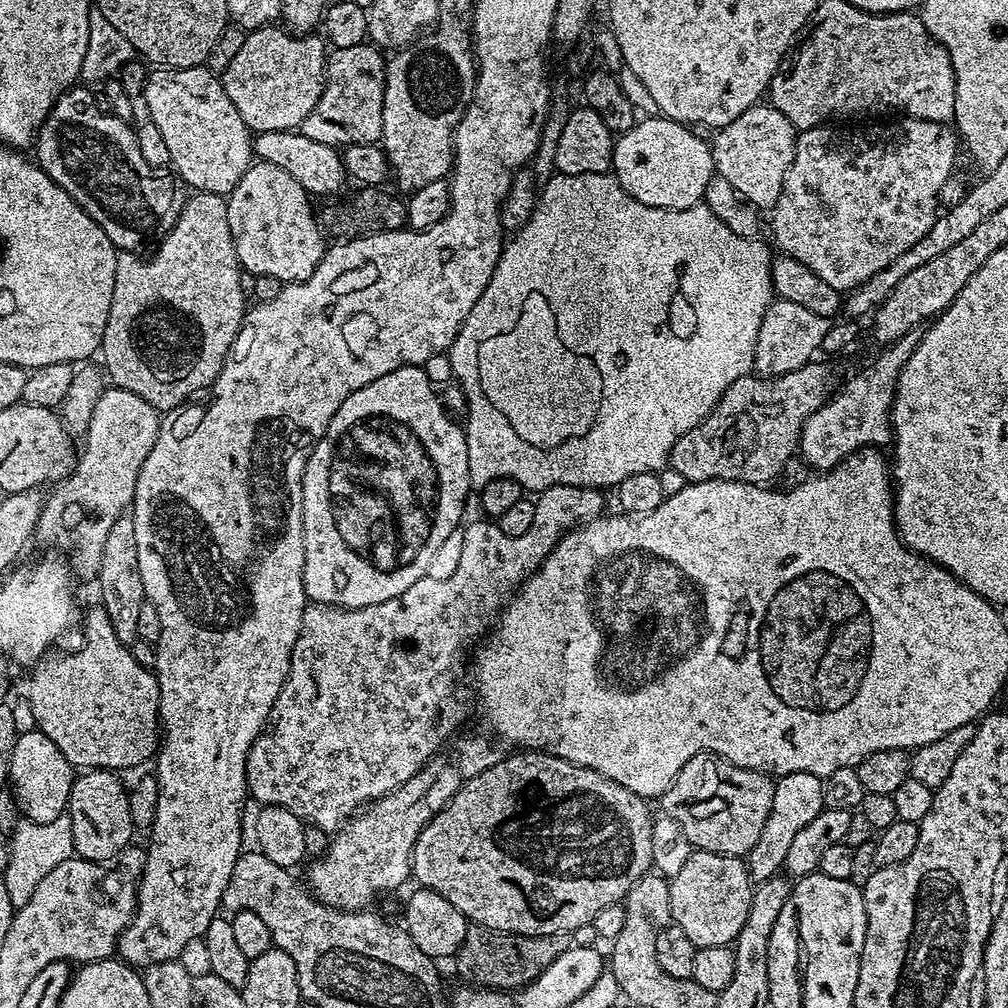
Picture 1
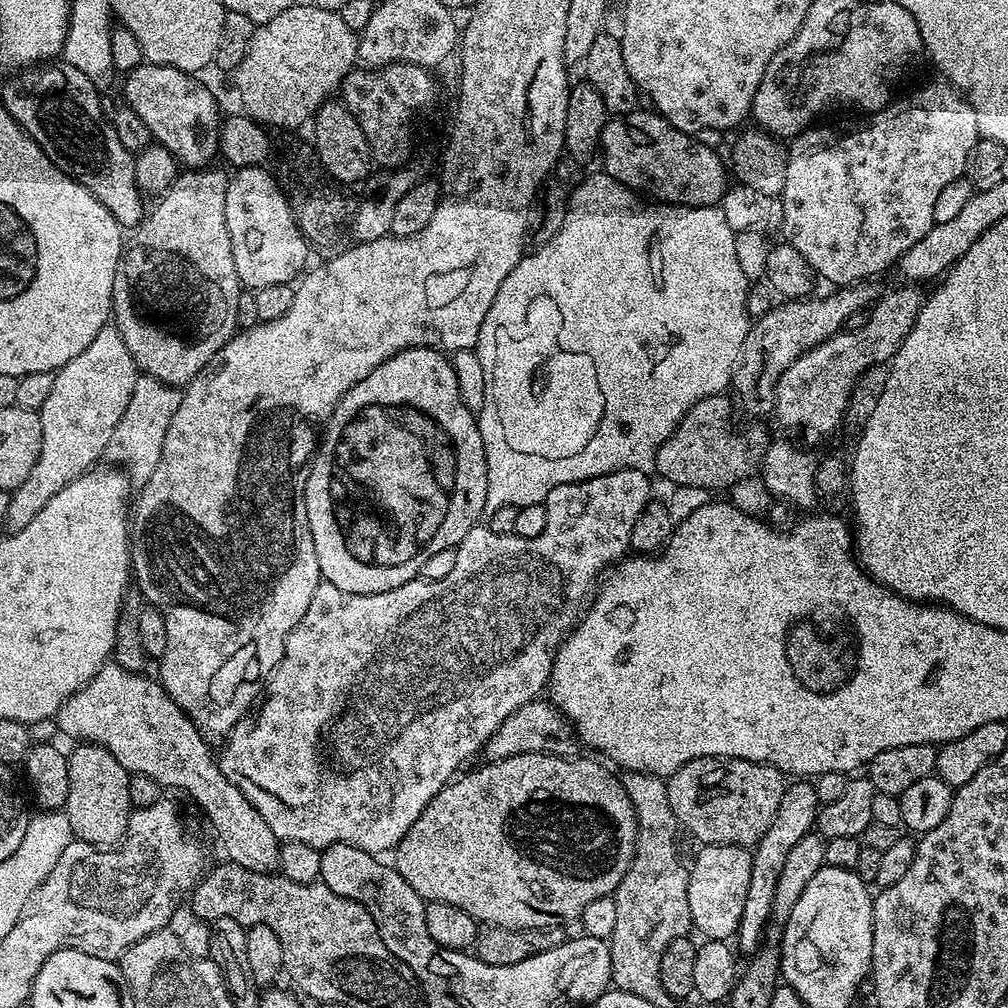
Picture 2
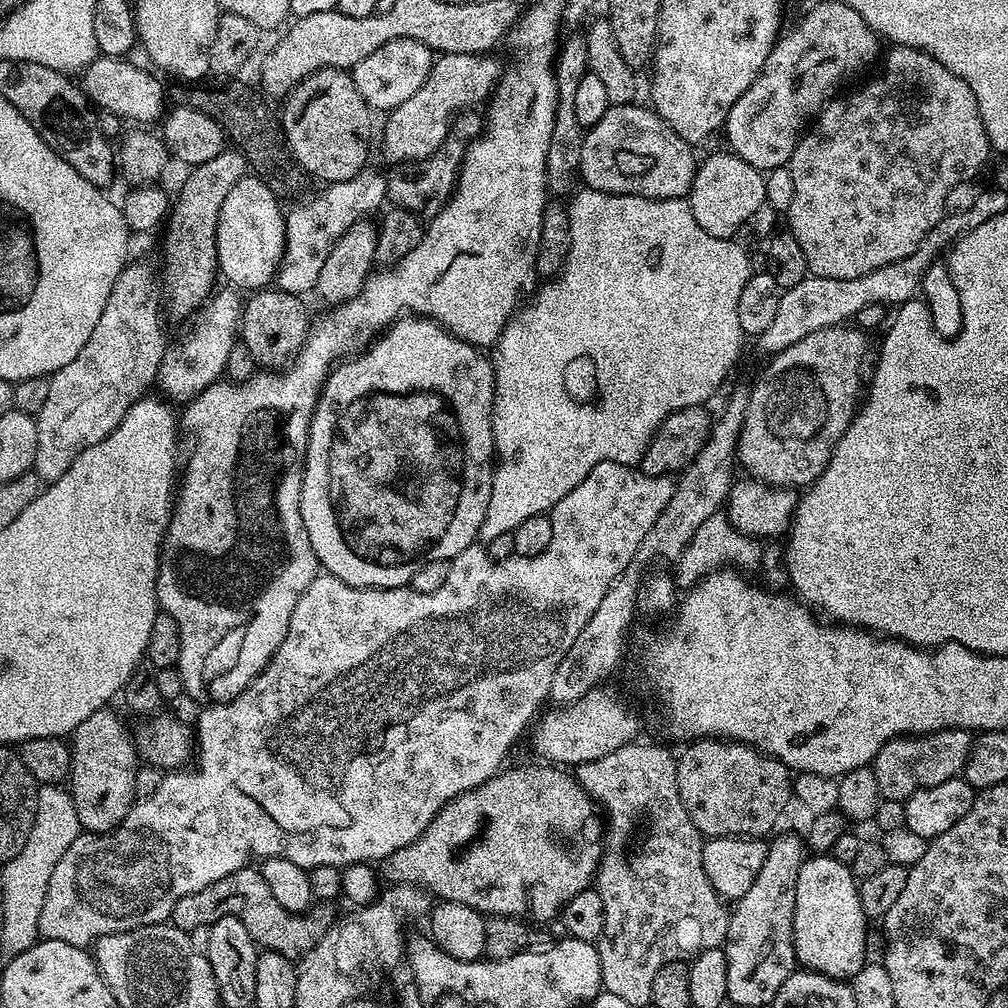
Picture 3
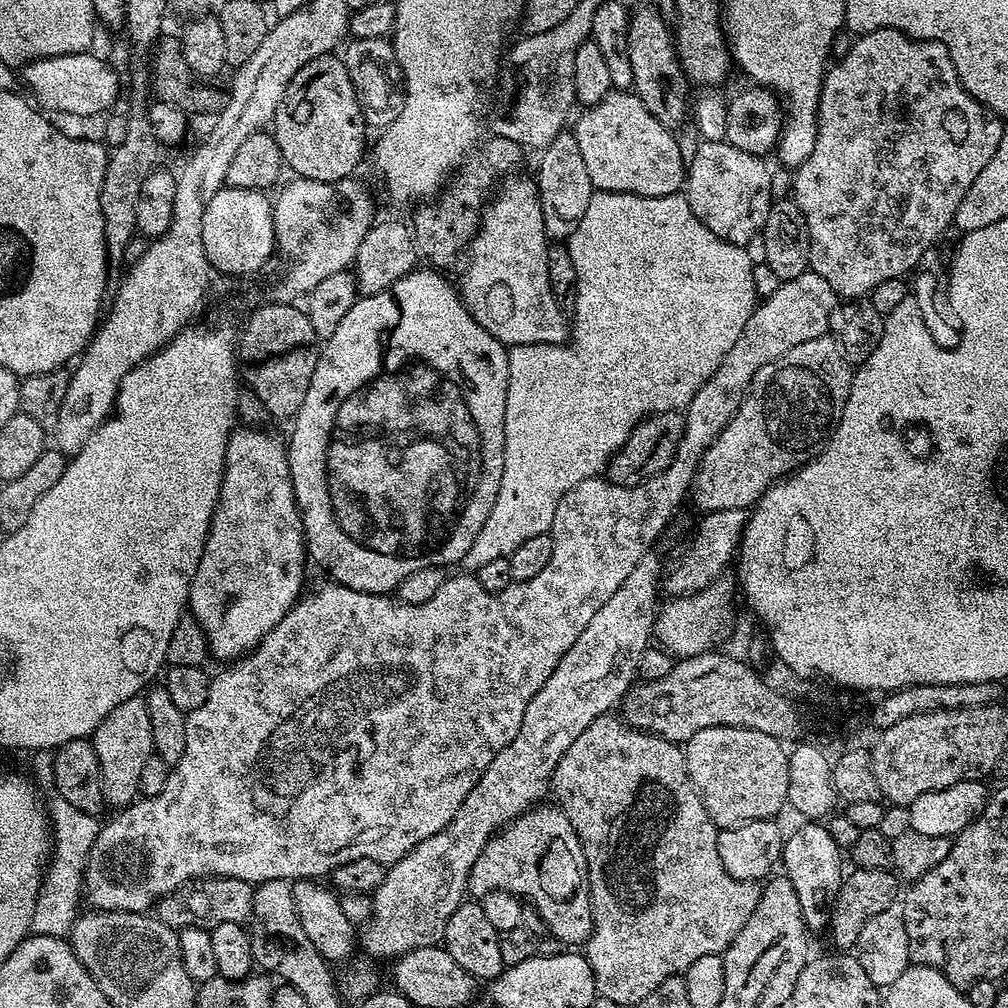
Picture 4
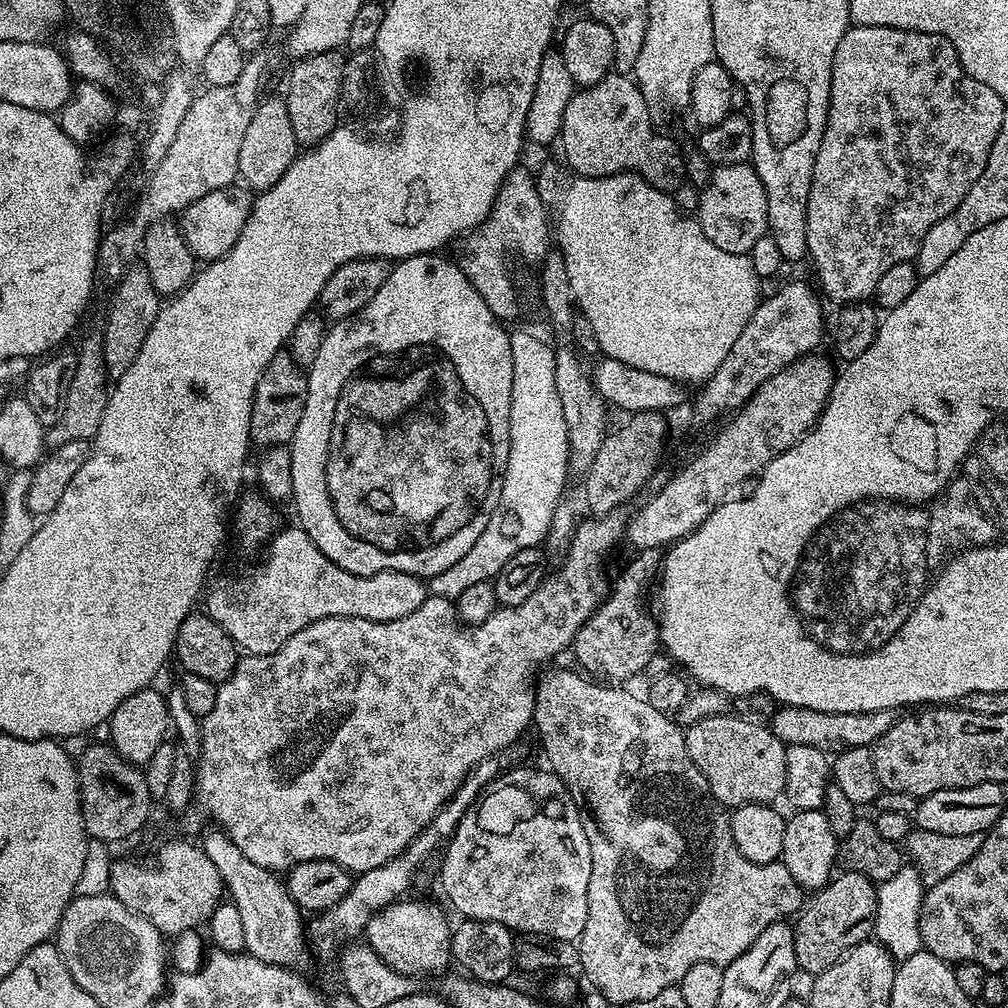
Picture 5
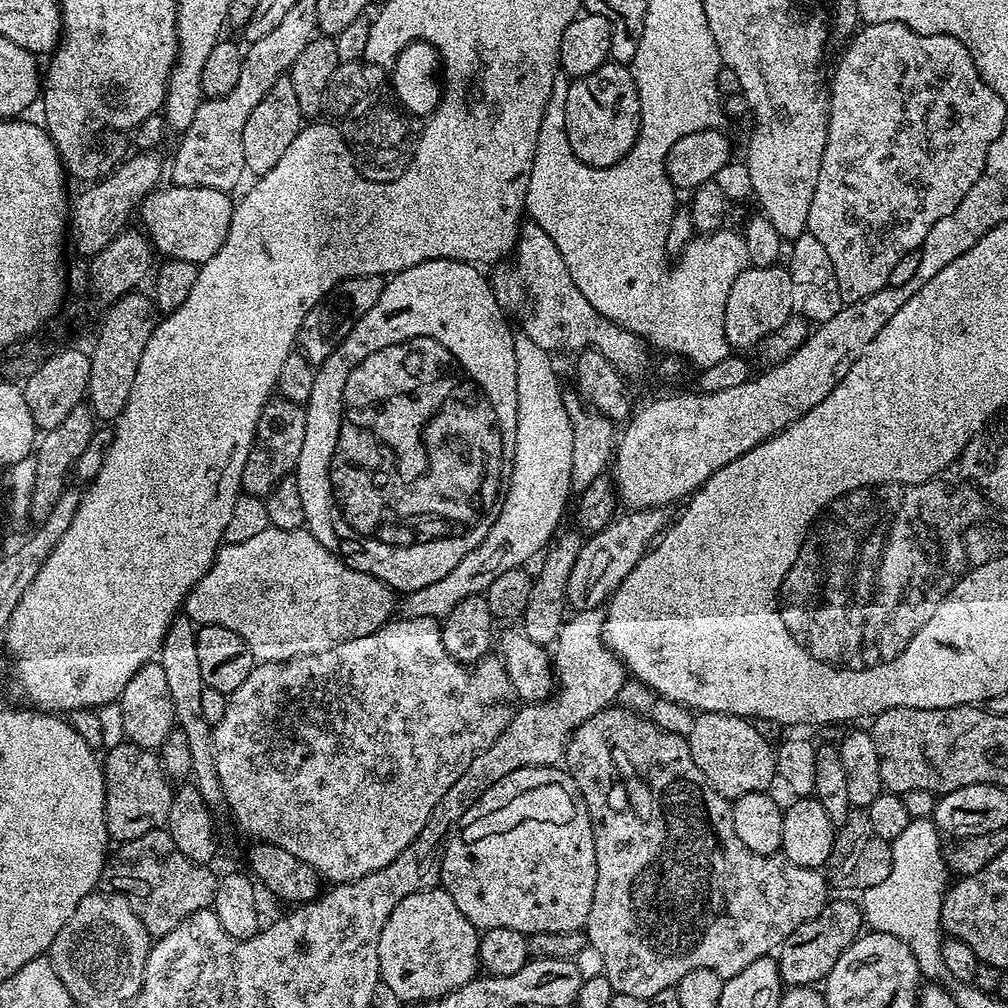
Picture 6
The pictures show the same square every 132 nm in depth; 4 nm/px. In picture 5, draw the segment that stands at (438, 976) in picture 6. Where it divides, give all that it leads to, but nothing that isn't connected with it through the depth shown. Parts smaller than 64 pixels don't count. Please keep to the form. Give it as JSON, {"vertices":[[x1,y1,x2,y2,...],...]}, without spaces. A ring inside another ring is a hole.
{"vertices":[[401,898,395,904,378,910,364,928,366,943,394,970,404,976,423,978,427,972,443,973,449,963,453,963,452,930,444,912,436,904,424,900]]}

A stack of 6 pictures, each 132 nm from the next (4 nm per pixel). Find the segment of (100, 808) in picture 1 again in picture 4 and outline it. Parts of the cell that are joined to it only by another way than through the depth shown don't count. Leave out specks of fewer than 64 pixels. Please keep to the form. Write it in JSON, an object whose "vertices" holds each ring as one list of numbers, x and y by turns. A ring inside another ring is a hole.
{"vertices":[[140,696,114,706,104,721,96,727,91,737,94,754,98,754,100,775,104,781,104,798,109,805,127,806,137,799,140,787,138,774,142,774,142,765,146,758,154,755,152,735,150,734,150,714,146,702]]}

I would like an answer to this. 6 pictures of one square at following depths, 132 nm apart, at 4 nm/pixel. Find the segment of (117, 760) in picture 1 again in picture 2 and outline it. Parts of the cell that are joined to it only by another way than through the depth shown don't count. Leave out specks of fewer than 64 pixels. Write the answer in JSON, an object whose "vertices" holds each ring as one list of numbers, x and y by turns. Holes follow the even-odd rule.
{"vertices":[[105,662,94,674,92,681,74,693,60,708,58,721,60,728,68,736,77,736,75,739,90,744,100,744,122,762,122,766,129,774,154,778,161,789,177,788,185,792,202,811,208,815,212,823,212,832,220,843,220,848,225,852,227,863,246,866,246,870,255,872,275,873,280,866,280,846,282,841,276,837,274,830,266,826,266,818,254,810,254,806,222,774,214,748,205,740,194,722,170,698,168,691,160,685,159,679,148,677,148,674,124,670,114,662]]}

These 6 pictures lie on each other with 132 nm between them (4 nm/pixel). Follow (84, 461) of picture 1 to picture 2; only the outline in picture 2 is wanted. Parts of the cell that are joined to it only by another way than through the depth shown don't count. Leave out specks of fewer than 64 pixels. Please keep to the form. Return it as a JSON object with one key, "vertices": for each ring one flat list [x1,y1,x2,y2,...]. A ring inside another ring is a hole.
{"vertices":[[137,375,126,414,122,414,118,426,114,426,114,434,104,451,107,463,123,469,129,481,137,480,140,486,146,483,150,474,154,474,154,466,158,466,158,458,162,458,166,430,170,426,170,418,174,418,178,410,181,395,179,387,163,384,153,376]]}

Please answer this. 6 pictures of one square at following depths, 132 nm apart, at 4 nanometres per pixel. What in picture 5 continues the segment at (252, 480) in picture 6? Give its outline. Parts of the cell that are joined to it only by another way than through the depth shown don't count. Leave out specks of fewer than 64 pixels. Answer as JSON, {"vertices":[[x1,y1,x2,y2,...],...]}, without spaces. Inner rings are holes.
{"vertices":[[291,355,275,356,266,366,266,370,258,378,258,386,252,399,252,417,250,418,251,443,260,450,291,445,294,434,298,430,298,422,302,422,302,410,306,406,308,378,305,369,299,368]]}

